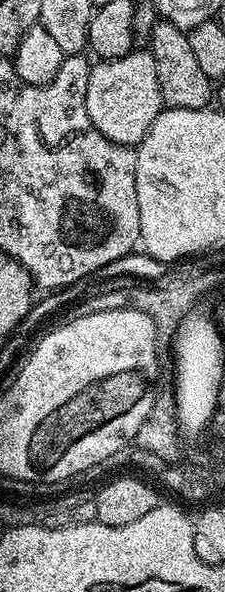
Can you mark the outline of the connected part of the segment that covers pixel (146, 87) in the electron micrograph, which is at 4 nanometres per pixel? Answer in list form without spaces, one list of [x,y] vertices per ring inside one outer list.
[[[133,48],[126,56],[106,58],[93,65],[86,84],[86,112],[90,112],[94,128],[98,128],[106,140],[133,148],[139,146],[163,106],[158,68],[151,49]]]

